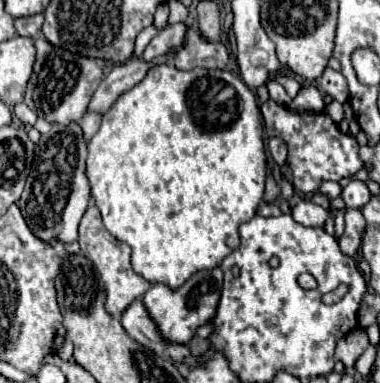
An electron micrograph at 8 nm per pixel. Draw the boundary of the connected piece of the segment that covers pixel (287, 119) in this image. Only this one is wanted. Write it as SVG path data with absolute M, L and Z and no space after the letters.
M273 99L265 101L261 105L261 113L265 119L265 131L269 137L283 137L289 149L289 169L291 169L291 181L293 187L301 193L315 193L321 181L339 181L347 175L357 173L363 167L363 161L357 155L357 141L353 135L347 135L339 129L339 125L329 117L329 113L321 111L291 111L279 103L273 103Z

